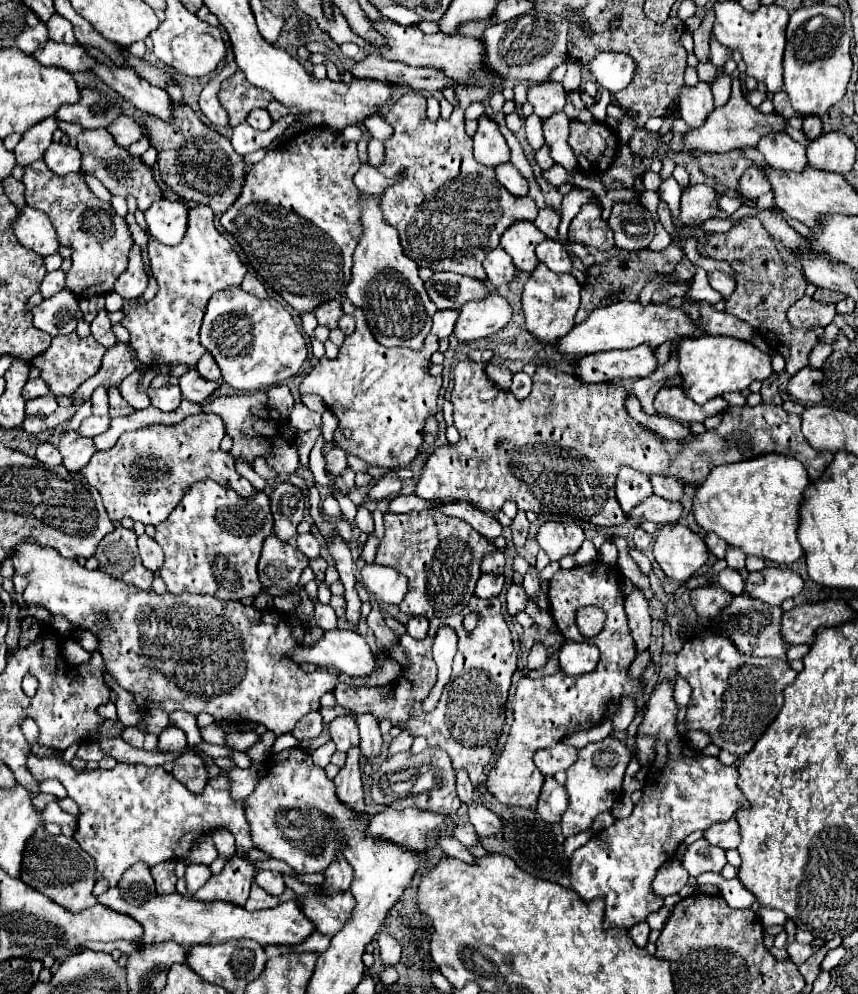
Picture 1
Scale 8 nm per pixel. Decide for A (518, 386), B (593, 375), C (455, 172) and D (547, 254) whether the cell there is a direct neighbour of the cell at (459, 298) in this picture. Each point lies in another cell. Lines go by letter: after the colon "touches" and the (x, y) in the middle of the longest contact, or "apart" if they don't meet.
A: apart
B: apart
C: touches (458, 273)
D: apart

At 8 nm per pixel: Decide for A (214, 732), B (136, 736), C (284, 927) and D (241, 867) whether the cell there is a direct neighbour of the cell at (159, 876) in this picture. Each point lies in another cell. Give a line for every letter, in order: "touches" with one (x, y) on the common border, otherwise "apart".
A: apart
B: apart
C: touches (165, 895)
D: apart

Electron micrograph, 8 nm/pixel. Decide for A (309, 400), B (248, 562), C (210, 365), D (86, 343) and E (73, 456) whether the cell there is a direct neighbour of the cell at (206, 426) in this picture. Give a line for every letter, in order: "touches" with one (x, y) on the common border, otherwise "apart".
A: apart
B: touches (202, 480)
C: apart
D: apart
E: touches (88, 462)

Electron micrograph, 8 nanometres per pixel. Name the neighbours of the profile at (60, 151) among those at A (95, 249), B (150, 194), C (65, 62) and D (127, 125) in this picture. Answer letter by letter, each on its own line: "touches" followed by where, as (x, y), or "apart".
A: touches (55, 172)
B: touches (81, 158)
C: apart
D: apart

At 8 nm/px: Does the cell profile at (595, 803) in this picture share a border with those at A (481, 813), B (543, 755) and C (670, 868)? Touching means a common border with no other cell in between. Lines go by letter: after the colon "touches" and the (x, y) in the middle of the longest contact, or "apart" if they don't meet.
A: apart
B: touches (574, 762)
C: apart

